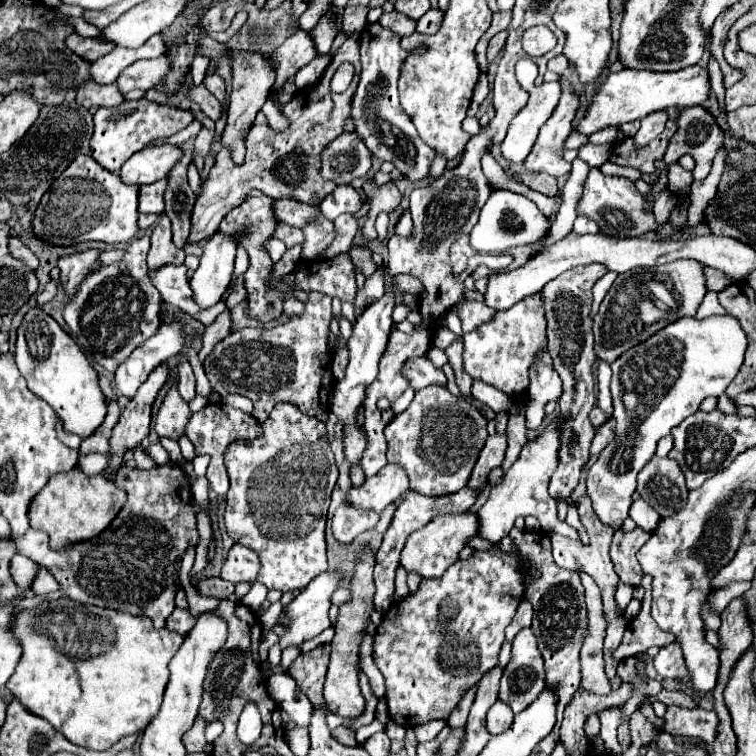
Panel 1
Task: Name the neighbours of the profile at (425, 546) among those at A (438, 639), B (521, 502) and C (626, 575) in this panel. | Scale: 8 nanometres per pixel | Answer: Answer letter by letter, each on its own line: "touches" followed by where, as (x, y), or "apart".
A: touches (442, 573)
B: touches (478, 524)
C: apart

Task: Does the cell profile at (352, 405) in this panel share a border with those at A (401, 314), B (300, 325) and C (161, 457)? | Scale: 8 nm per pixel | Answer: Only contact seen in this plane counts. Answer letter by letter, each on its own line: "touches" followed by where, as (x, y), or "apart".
A: touches (391, 314)
B: touches (330, 397)
C: apart

